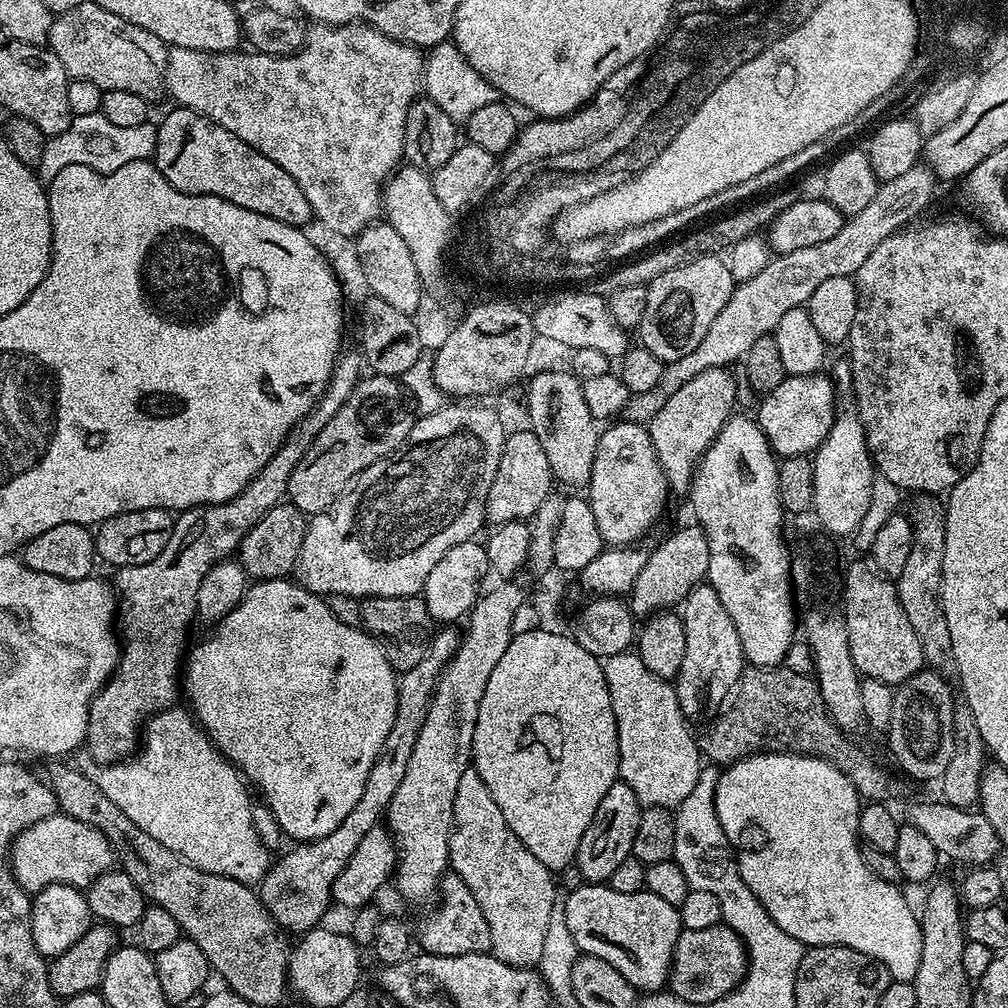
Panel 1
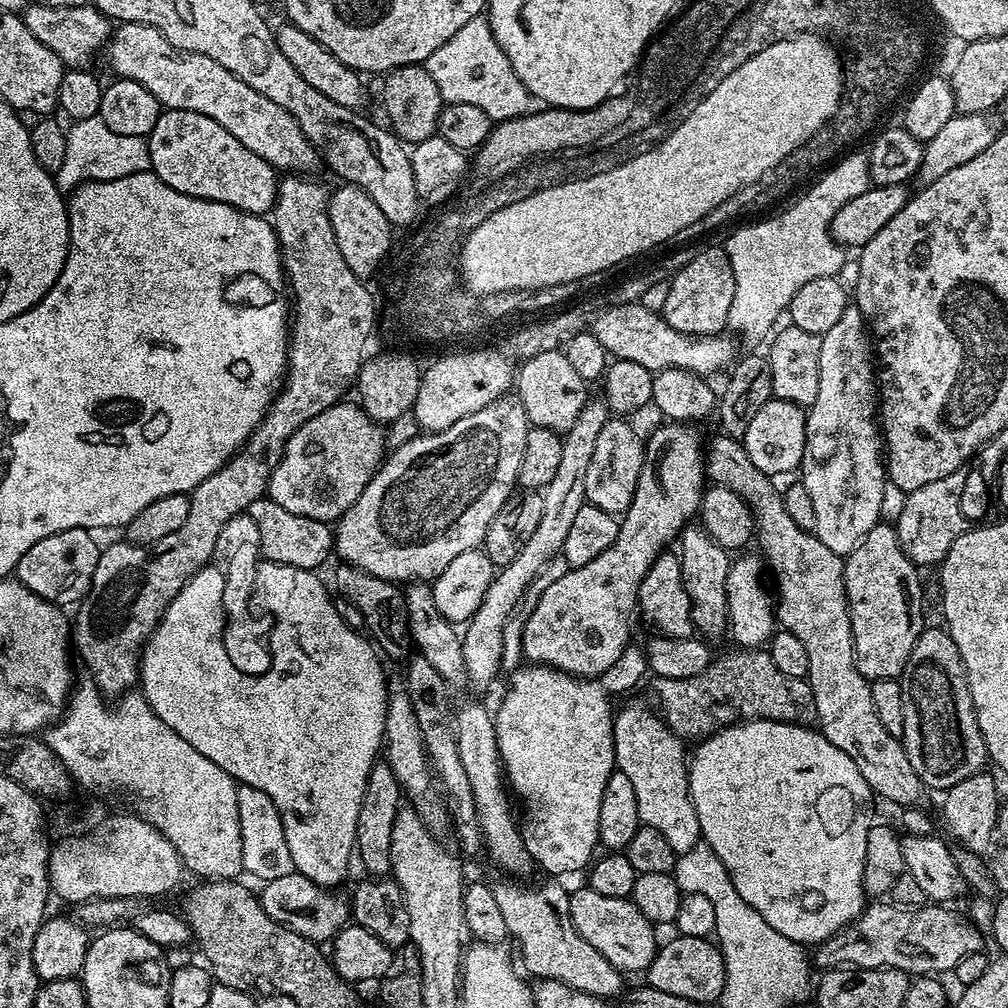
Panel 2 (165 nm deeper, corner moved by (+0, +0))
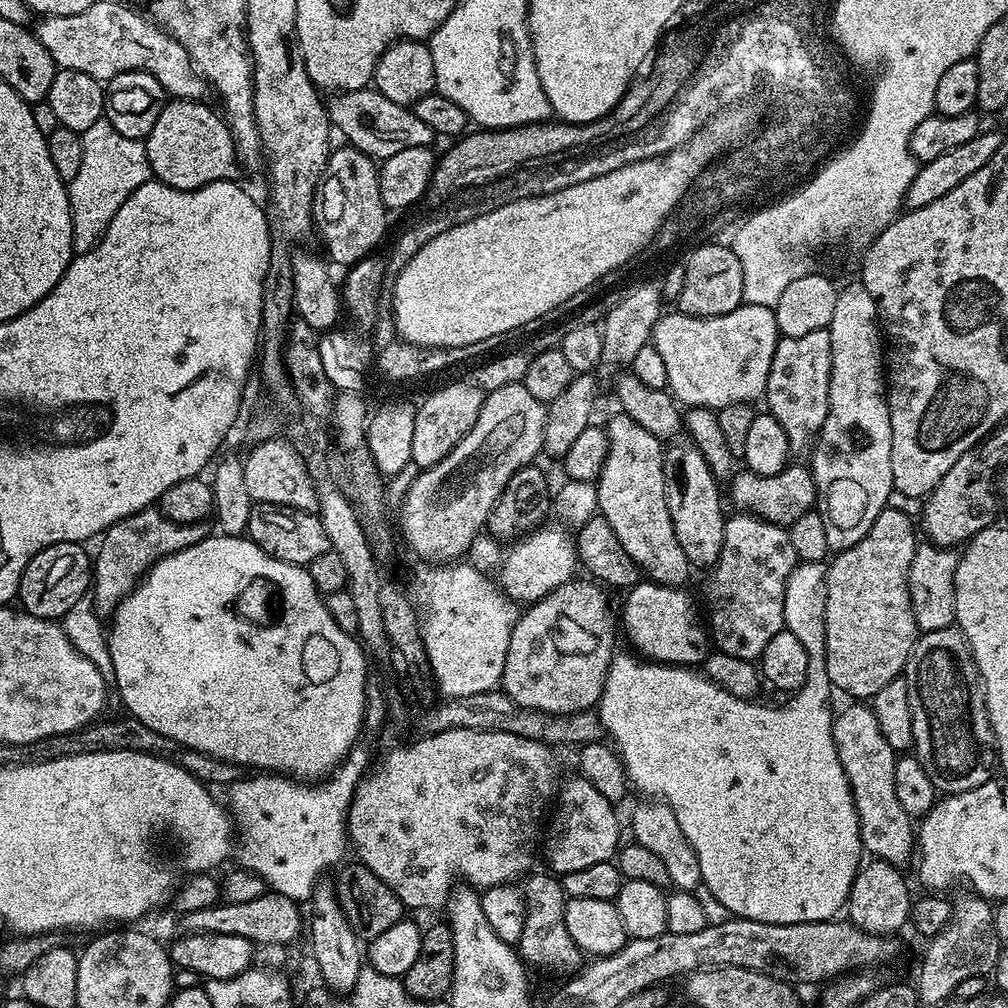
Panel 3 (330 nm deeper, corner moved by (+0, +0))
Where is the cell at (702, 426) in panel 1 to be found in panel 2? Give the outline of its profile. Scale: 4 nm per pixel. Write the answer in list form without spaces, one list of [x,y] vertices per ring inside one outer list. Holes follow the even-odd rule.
[[[664,422],[661,428],[656,428],[652,432],[652,437],[647,437],[644,446],[644,461],[642,462],[642,474],[638,474],[638,486],[634,490],[634,498],[632,505],[629,506],[627,512],[623,513],[620,520],[620,529],[618,530],[618,538],[614,538],[614,542],[610,546],[606,546],[606,550],[602,550],[602,554],[598,554],[598,558],[594,558],[594,562],[586,562],[586,566],[578,566],[577,568],[569,568],[566,574],[562,574],[562,578],[558,578],[558,582],[553,582],[548,589],[538,598],[538,602],[534,606],[534,610],[526,618],[524,629],[522,630],[522,642],[520,650],[523,659],[528,664],[544,664],[548,668],[558,668],[561,672],[569,672],[572,676],[581,678],[598,678],[606,670],[610,670],[610,666],[614,666],[614,662],[618,662],[618,658],[622,658],[622,654],[630,647],[628,635],[632,632],[632,615],[635,617],[638,612],[640,603],[640,583],[642,578],[646,578],[646,570],[650,570],[653,560],[660,557],[661,552],[669,547],[668,544],[677,539],[685,528],[689,527],[688,520],[697,515],[700,510],[700,503],[704,497],[704,489],[706,487],[706,473],[704,471],[704,462],[706,459],[706,444],[702,439],[700,441],[699,427],[693,426],[688,422]]]

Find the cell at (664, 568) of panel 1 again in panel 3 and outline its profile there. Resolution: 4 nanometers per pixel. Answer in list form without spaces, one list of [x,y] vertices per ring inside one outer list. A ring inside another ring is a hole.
[[[789,463],[778,474],[763,476],[747,470],[740,470],[733,475],[726,488],[726,496],[732,499],[733,509],[767,520],[769,524],[787,526],[794,523],[802,514],[813,511],[817,507],[815,479],[808,466]]]

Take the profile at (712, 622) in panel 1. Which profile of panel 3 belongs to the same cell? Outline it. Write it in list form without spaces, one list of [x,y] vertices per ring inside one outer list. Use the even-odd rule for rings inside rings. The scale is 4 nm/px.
[[[673,443],[673,448],[669,447],[664,453],[666,506],[670,506],[670,522],[674,522],[674,535],[678,537],[678,546],[682,546],[682,554],[686,554],[689,565],[693,569],[708,570],[722,554],[726,519],[726,511],[720,505],[722,488],[695,444],[683,443]]]

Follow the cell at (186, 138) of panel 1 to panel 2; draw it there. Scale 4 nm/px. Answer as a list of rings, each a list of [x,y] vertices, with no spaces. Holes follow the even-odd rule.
[[[169,108],[161,111],[158,122],[154,122],[154,130],[146,139],[150,150],[151,171],[162,178],[166,186],[187,196],[229,204],[255,216],[271,213],[280,185],[277,169],[266,162],[266,158],[258,158],[254,150],[246,150],[246,146],[242,146],[242,142],[238,142],[230,130],[222,130],[214,118],[206,118],[206,114],[194,114],[194,110]]]

